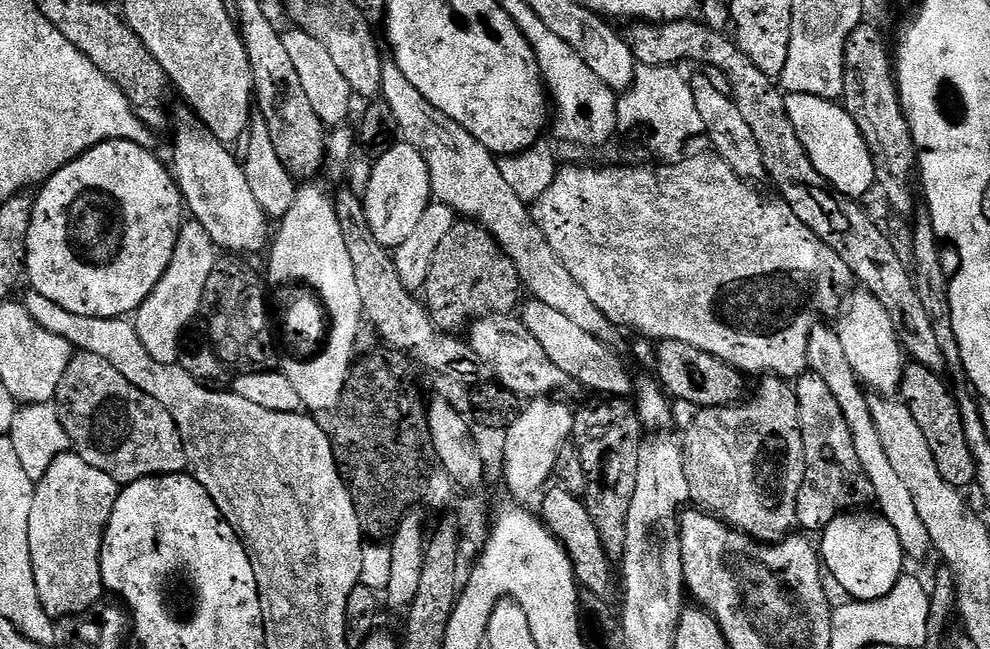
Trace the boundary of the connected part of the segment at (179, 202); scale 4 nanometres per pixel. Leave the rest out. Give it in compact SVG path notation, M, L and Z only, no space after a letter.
M104 140L86 150L78 159L62 166L44 181L39 189L40 197L37 195L32 205L32 221L28 231L26 280L32 283L31 291L42 294L42 298L50 298L50 302L58 302L58 306L62 306L62 310L70 310L70 314L82 314L86 318L128 318L142 306L142 302L146 302L154 286L158 286L158 282L166 274L170 258L174 258L174 246L178 242L180 225L186 216L184 197L180 194L175 176L172 175L169 165L165 161L163 164L154 153L152 148L144 148L141 144L129 140Z

